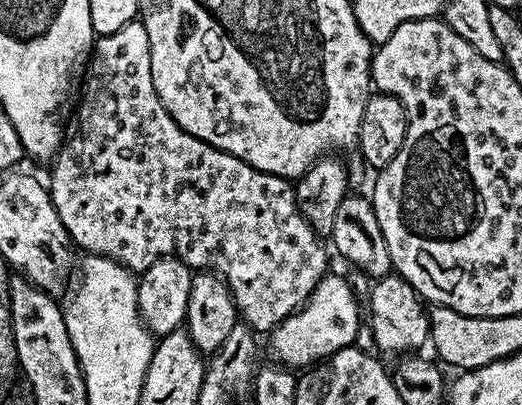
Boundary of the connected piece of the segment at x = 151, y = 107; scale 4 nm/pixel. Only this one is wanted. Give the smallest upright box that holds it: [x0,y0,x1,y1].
[49,19,328,335]

